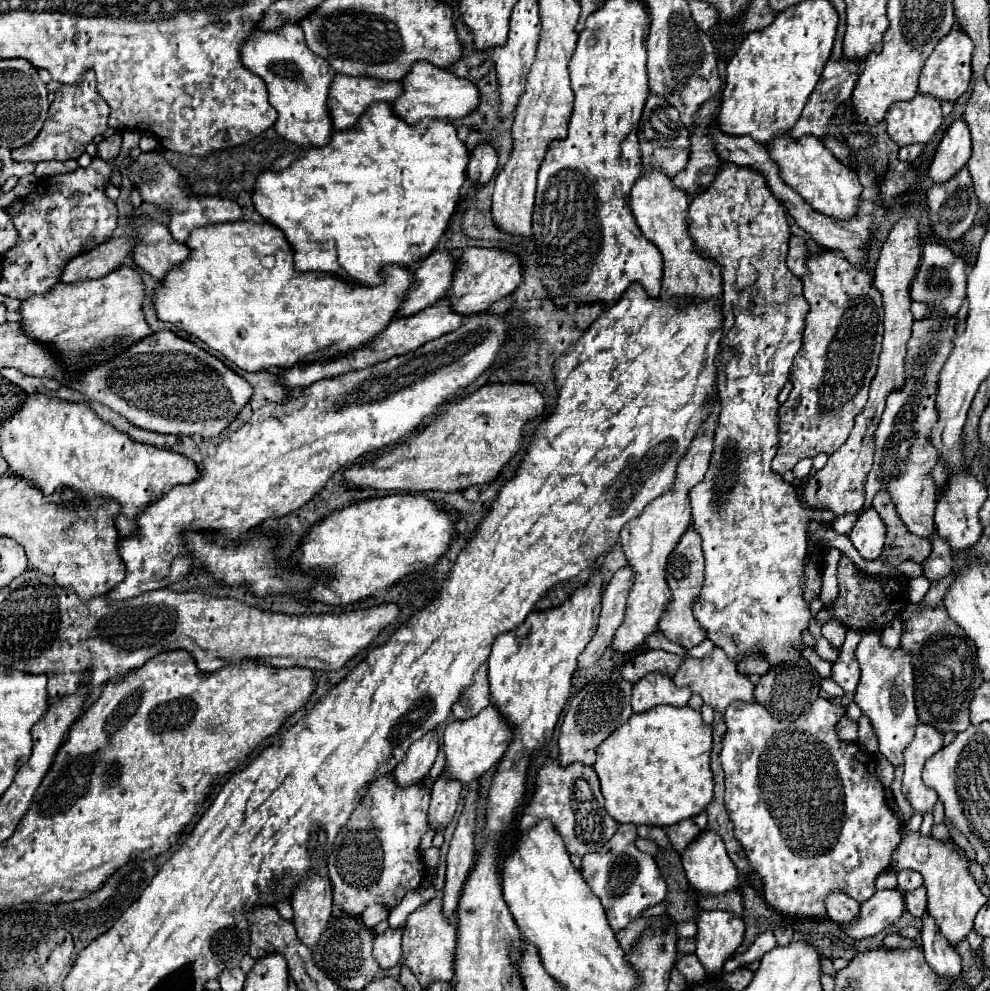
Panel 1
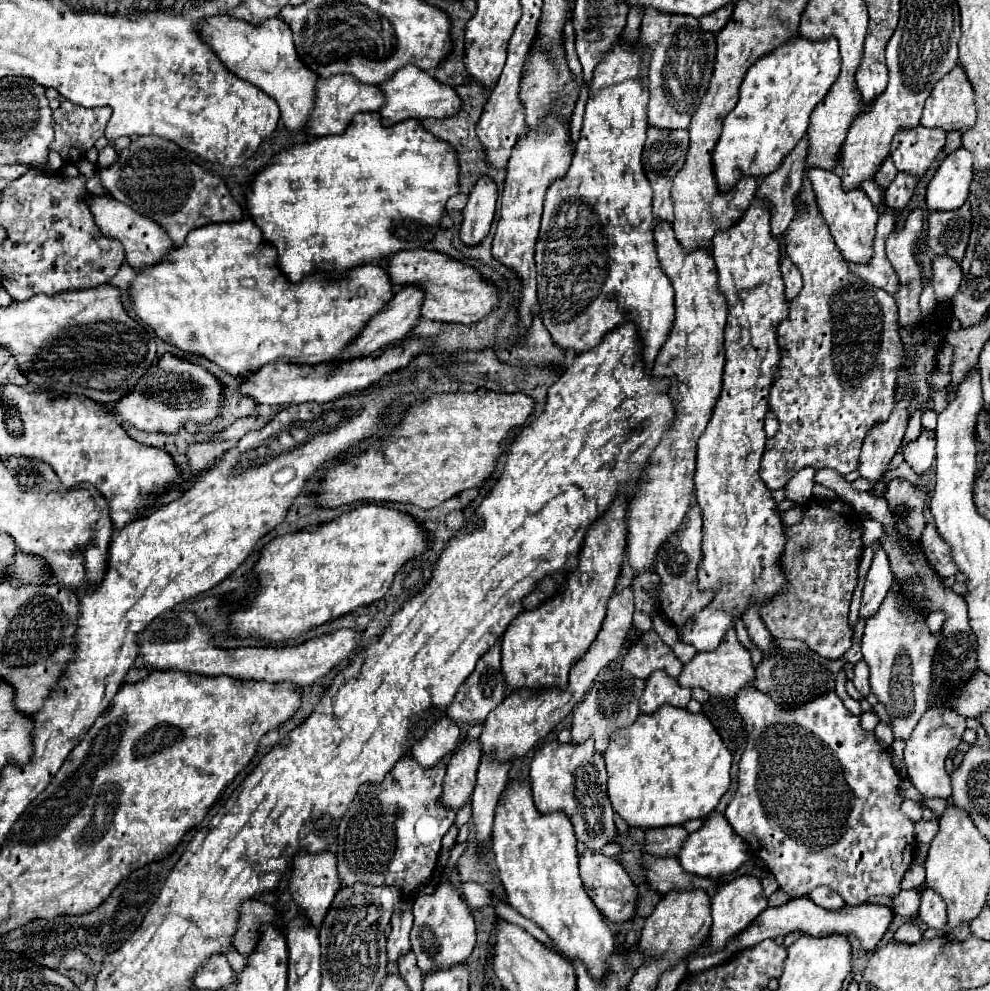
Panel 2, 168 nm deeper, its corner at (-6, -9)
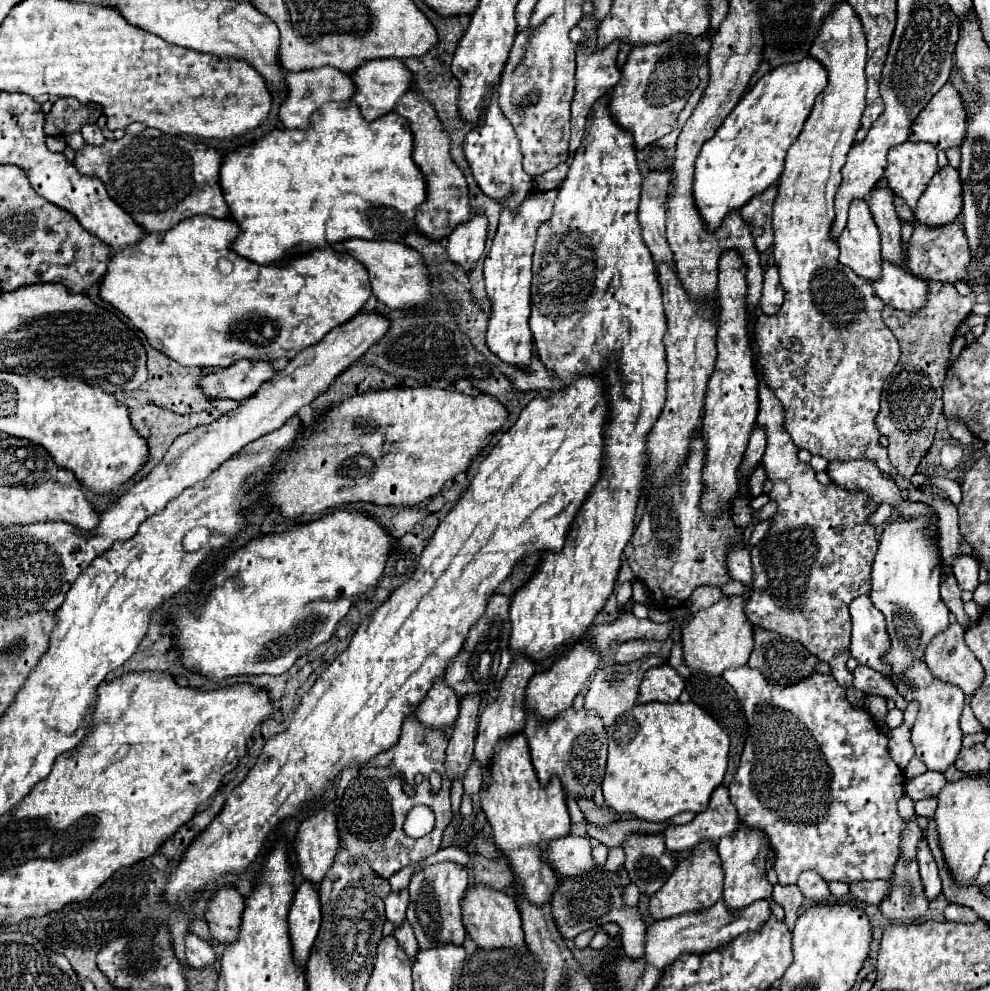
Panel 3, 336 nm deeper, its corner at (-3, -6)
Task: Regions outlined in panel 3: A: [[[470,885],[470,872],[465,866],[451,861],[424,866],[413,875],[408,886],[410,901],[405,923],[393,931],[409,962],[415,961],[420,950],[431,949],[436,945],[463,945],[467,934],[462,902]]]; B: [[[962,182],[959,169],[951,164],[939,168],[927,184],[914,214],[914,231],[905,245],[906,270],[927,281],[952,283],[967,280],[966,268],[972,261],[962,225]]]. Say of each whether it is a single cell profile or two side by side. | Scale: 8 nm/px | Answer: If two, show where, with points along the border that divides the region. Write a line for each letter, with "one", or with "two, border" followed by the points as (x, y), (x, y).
A: two, border (406, 920), (414, 935), (420, 949)
B: two, border (960, 217), (958, 216), (938, 226), (915, 221)

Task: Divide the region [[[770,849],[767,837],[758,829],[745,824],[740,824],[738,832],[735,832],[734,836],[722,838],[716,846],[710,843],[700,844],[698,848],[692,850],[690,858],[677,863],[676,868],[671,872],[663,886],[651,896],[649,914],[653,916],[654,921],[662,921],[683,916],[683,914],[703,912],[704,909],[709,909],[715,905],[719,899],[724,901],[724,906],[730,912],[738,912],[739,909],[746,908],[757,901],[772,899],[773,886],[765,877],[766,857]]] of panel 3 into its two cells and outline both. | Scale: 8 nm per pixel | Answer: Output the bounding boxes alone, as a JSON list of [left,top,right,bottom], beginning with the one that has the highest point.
[[716,824,773,912],[649,843,724,921]]

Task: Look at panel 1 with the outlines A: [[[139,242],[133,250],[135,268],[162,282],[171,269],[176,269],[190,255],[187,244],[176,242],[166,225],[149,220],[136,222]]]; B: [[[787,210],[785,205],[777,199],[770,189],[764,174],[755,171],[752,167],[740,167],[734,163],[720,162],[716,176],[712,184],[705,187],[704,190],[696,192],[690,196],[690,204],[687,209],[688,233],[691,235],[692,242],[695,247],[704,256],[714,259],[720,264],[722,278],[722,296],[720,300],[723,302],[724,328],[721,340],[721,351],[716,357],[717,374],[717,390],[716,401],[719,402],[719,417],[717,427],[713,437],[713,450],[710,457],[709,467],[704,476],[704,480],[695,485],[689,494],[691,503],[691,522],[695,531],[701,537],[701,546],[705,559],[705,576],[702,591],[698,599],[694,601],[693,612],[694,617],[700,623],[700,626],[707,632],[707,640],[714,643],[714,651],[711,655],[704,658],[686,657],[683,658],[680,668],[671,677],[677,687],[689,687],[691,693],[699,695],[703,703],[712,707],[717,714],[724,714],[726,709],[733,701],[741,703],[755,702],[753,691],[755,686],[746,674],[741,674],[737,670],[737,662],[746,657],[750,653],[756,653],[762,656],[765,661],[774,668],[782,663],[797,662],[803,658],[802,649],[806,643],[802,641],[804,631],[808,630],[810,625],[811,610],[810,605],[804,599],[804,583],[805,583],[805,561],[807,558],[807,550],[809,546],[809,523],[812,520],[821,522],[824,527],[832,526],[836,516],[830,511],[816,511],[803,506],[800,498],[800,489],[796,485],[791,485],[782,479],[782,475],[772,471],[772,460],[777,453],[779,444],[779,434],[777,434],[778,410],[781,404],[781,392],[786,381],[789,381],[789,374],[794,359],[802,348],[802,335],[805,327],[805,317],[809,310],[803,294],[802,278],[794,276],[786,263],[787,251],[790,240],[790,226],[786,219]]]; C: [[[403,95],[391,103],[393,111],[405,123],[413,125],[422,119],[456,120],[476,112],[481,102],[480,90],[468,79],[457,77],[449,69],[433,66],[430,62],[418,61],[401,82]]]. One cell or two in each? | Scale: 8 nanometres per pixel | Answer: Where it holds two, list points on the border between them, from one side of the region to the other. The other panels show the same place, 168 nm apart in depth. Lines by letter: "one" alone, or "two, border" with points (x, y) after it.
A: one
B: two, border (715, 647), (718, 646), (736, 662)
C: one

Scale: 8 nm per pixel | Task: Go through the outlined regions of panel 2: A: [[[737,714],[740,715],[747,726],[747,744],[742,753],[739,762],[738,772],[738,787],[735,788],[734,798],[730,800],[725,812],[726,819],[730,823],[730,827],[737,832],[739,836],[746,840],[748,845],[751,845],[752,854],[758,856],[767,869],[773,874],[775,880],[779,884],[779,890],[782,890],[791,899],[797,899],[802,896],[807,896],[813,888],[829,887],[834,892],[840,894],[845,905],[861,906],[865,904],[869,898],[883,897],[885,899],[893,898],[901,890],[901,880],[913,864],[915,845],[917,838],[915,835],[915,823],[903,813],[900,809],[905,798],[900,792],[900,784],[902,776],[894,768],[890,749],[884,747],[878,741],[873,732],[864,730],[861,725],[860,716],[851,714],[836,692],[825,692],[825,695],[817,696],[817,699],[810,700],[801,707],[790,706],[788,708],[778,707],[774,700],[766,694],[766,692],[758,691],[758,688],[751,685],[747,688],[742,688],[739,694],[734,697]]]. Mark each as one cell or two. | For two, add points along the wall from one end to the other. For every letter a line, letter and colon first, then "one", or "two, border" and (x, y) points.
A: one

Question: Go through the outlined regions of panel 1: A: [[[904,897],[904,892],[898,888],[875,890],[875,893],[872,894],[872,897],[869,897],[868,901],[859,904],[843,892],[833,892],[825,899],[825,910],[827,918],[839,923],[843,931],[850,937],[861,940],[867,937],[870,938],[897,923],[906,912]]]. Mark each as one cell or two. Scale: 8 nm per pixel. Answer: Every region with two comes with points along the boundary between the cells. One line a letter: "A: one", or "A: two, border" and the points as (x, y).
A: two, border (860, 904), (856, 920), (852, 923), (845, 923), (842, 926)

